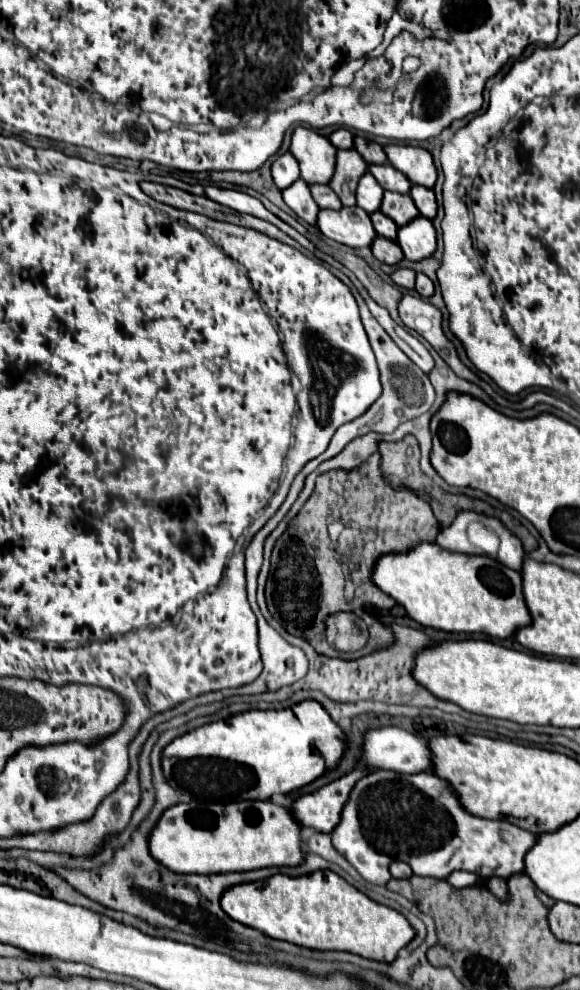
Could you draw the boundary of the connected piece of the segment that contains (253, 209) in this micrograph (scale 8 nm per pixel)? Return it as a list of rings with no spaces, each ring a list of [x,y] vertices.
[[[187,184],[187,191],[196,195],[208,196],[210,200],[218,202],[223,206],[228,206],[237,212],[246,212],[246,214],[254,214],[256,218],[264,218],[268,222],[280,222],[280,218],[276,218],[272,212],[268,212],[260,200],[244,194],[244,192],[236,192],[236,190],[220,190],[216,186],[209,185],[204,188],[200,184]]]

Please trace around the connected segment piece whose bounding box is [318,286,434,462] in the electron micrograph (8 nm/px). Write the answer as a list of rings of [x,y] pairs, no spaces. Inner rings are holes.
[[[350,286],[358,306],[360,306],[360,316],[362,316],[362,324],[366,328],[366,334],[368,334],[368,340],[370,340],[370,346],[374,350],[374,356],[376,356],[376,362],[378,362],[378,370],[380,370],[380,382],[382,382],[382,396],[362,414],[358,416],[356,420],[348,422],[348,424],[342,424],[336,434],[332,436],[332,442],[330,446],[326,448],[324,454],[318,456],[318,462],[324,462],[332,456],[336,456],[350,440],[354,440],[356,436],[362,436],[362,434],[368,434],[368,432],[382,432],[382,434],[390,434],[396,430],[398,424],[406,422],[406,420],[412,420],[420,414],[424,414],[426,410],[430,410],[432,402],[434,402],[434,388],[428,380],[428,376],[416,368],[416,364],[394,344],[394,340],[384,332],[384,328],[374,320],[374,316],[370,314],[368,306],[364,304],[362,296],[358,294],[356,286]]]

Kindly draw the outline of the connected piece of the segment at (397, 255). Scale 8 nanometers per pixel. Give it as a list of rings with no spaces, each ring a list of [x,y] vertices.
[[[376,238],[376,240],[374,240],[374,244],[372,244],[372,254],[374,254],[376,260],[380,260],[380,262],[384,262],[384,264],[390,264],[390,266],[398,264],[398,262],[404,258],[404,254],[400,252],[400,246],[398,246],[396,242],[384,240],[384,238]]]

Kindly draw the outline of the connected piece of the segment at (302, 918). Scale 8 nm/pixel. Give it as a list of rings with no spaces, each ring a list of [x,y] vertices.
[[[318,870],[306,876],[274,874],[266,880],[236,884],[224,890],[220,904],[222,904],[222,910],[232,920],[244,926],[256,928],[270,938],[286,940],[286,942],[314,948],[314,950],[344,950],[344,952],[352,952],[352,954],[358,954],[370,960],[380,960],[380,962],[392,962],[398,950],[404,948],[414,938],[414,928],[408,924],[408,920],[400,912],[370,900],[368,896],[364,896],[360,890],[350,886],[344,878],[340,878],[332,870]]]

